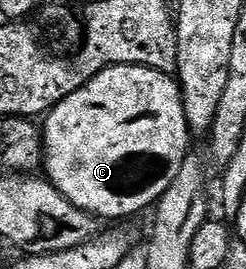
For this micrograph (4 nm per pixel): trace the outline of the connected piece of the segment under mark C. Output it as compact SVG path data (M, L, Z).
M114 65L111 69L97 73L93 79L87 81L84 87L80 87L75 93L68 95L68 99L64 99L45 114L45 121L46 125L43 124L41 130L46 180L51 181L56 187L56 191L60 191L60 195L64 195L64 199L68 199L68 203L80 207L85 213L94 214L98 219L103 219L102 217L130 217L133 213L140 212L141 209L148 208L147 210L149 210L164 195L164 191L168 191L168 187L172 187L172 179L176 179L180 167L191 152L192 134L190 125L184 119L182 91L178 88L177 80L169 73L161 73L143 65Z

